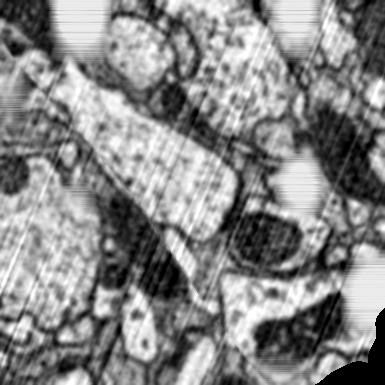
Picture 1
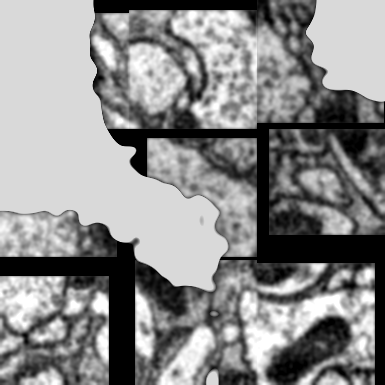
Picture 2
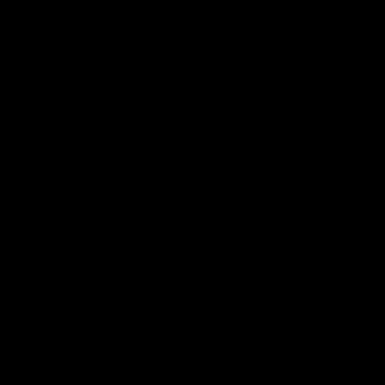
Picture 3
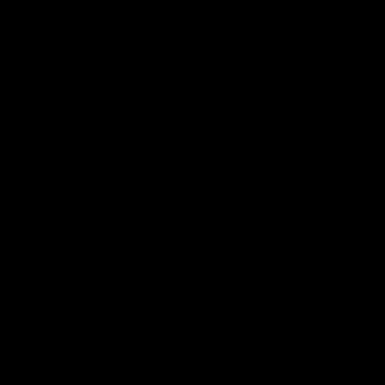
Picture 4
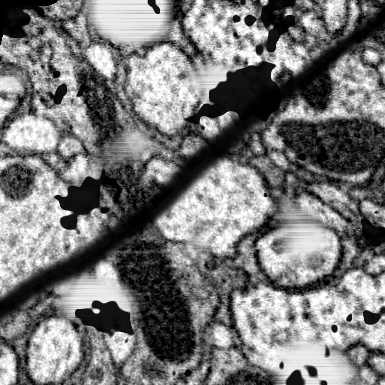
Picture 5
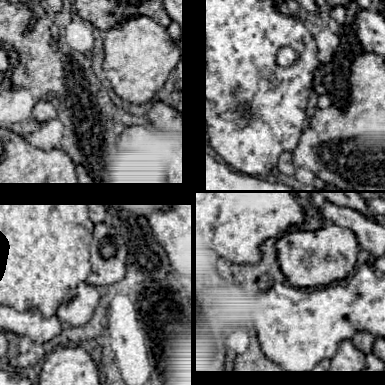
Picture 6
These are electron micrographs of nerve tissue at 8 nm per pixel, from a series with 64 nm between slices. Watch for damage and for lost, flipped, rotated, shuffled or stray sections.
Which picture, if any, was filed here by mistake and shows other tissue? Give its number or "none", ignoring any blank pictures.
none

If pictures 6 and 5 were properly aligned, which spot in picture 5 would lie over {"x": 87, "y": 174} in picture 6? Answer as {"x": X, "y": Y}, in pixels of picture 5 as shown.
{"x": 115, "y": 206}

